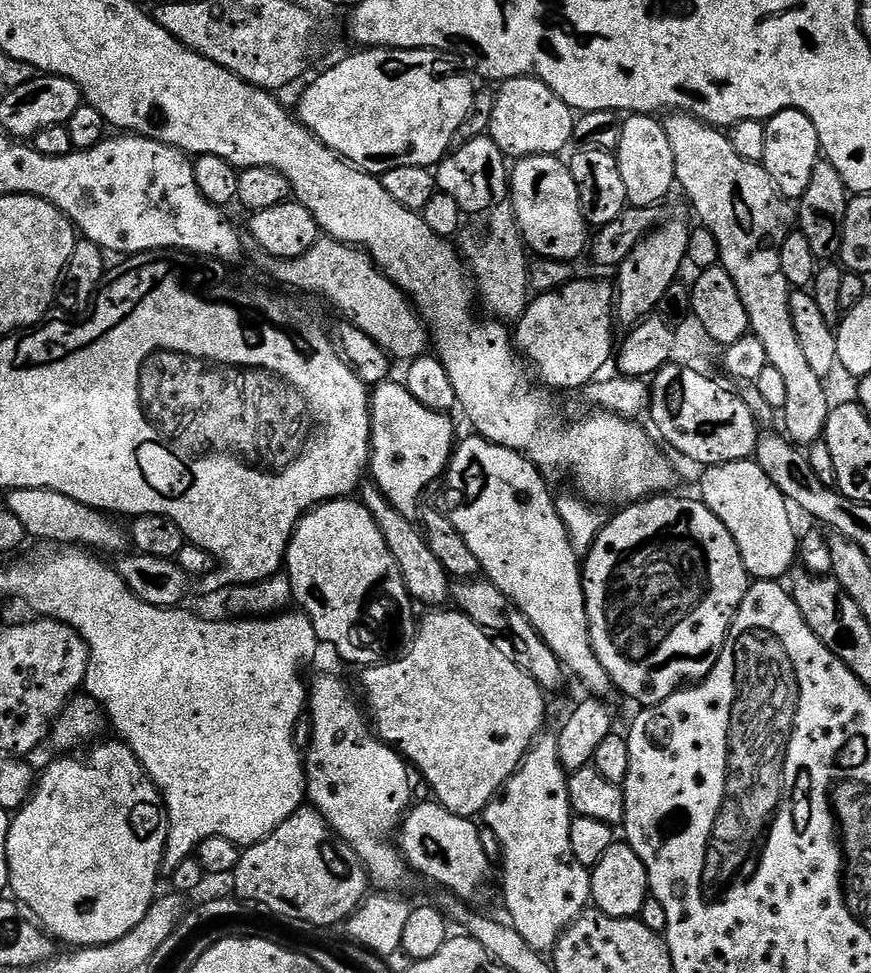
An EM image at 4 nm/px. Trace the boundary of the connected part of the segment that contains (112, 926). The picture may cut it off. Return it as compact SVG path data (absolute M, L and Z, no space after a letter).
M115 743L93 747L92 757L85 764L60 758L41 776L39 773L38 786L33 787L31 796L20 805L8 825L11 895L25 909L32 908L31 915L49 936L59 943L61 940L72 944L68 946L76 950L102 948L130 934L157 899L156 883L162 877L169 830L164 799L127 744Z

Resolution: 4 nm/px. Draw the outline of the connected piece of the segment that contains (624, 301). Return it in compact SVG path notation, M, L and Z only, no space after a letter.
M682 217L665 219L656 231L651 232L642 243L620 264L614 276L614 316L624 326L640 323L645 316L653 315L659 309L662 294L677 283L680 267L688 259L688 234L690 224Z

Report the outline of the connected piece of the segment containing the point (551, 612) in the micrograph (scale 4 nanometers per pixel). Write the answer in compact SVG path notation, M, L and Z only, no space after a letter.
M469 434L464 441L457 443L452 450L452 460L448 463L448 471L446 479L443 481L444 504L446 515L451 520L458 534L462 534L462 538L466 542L466 546L470 550L470 554L474 554L474 558L478 558L481 573L495 586L498 590L502 590L502 594L506 594L506 598L510 598L510 602L514 602L514 606L518 606L518 610L522 610L522 614L526 614L526 618L534 626L534 630L538 630L538 634L546 642L546 646L550 646L550 650L554 650L554 654L558 654L558 658L563 662L565 669L569 673L572 672L580 679L580 684L585 688L585 693L591 694L596 698L608 698L611 692L614 692L614 685L610 674L606 674L606 666L602 666L602 662L598 662L598 654L594 654L594 646L590 638L590 630L588 629L588 607L584 601L584 581L582 579L582 560L576 551L576 547L570 542L566 526L562 522L562 518L556 509L556 500L552 492L548 489L545 473L537 468L523 452L515 452L506 446L498 446L494 442L485 440L484 437L475 434Z

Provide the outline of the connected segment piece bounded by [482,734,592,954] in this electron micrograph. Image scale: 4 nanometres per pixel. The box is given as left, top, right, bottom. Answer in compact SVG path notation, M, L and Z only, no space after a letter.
M544 734L537 739L536 743L529 748L528 753L524 756L519 768L512 777L504 784L503 788L496 793L495 798L489 802L487 808L482 813L482 820L492 827L492 832L496 835L498 843L504 847L504 904L508 907L507 919L510 921L511 927L518 930L518 934L522 934L522 938L526 938L526 942L530 942L530 946L535 952L551 953L555 949L556 943L560 940L560 936L569 926L589 907L592 898L592 874L589 869L582 866L582 862L578 862L578 858L574 858L574 850L570 847L570 826L574 819L574 813L570 806L570 798L568 797L568 778L569 773L564 771L560 759L558 758L558 742L556 736Z

